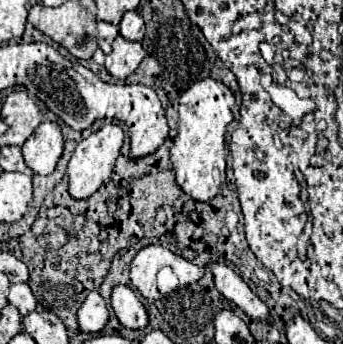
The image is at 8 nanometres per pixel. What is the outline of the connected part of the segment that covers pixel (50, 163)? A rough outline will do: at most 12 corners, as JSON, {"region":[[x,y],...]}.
{"region":[[43,121],[23,143],[25,163],[39,175],[53,173],[65,137]]}

